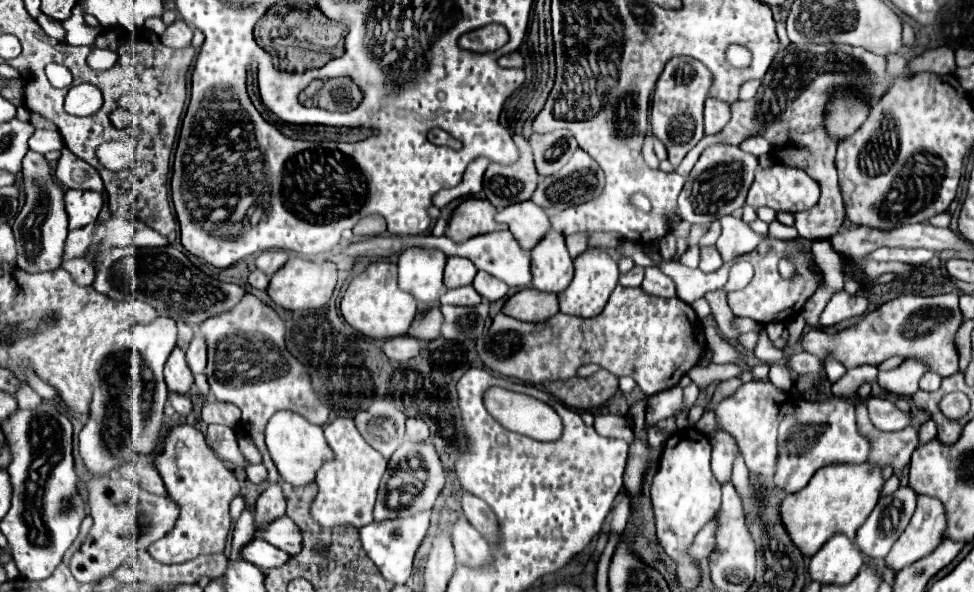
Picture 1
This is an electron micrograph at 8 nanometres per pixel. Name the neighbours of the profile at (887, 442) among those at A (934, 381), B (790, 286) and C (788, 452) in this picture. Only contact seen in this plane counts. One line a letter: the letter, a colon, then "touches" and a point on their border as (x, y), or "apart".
A: apart
B: apart
C: touches (867, 439)

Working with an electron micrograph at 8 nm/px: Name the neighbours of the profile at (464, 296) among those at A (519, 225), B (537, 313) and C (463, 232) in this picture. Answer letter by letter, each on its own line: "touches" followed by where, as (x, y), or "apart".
A: apart
B: apart
C: apart

